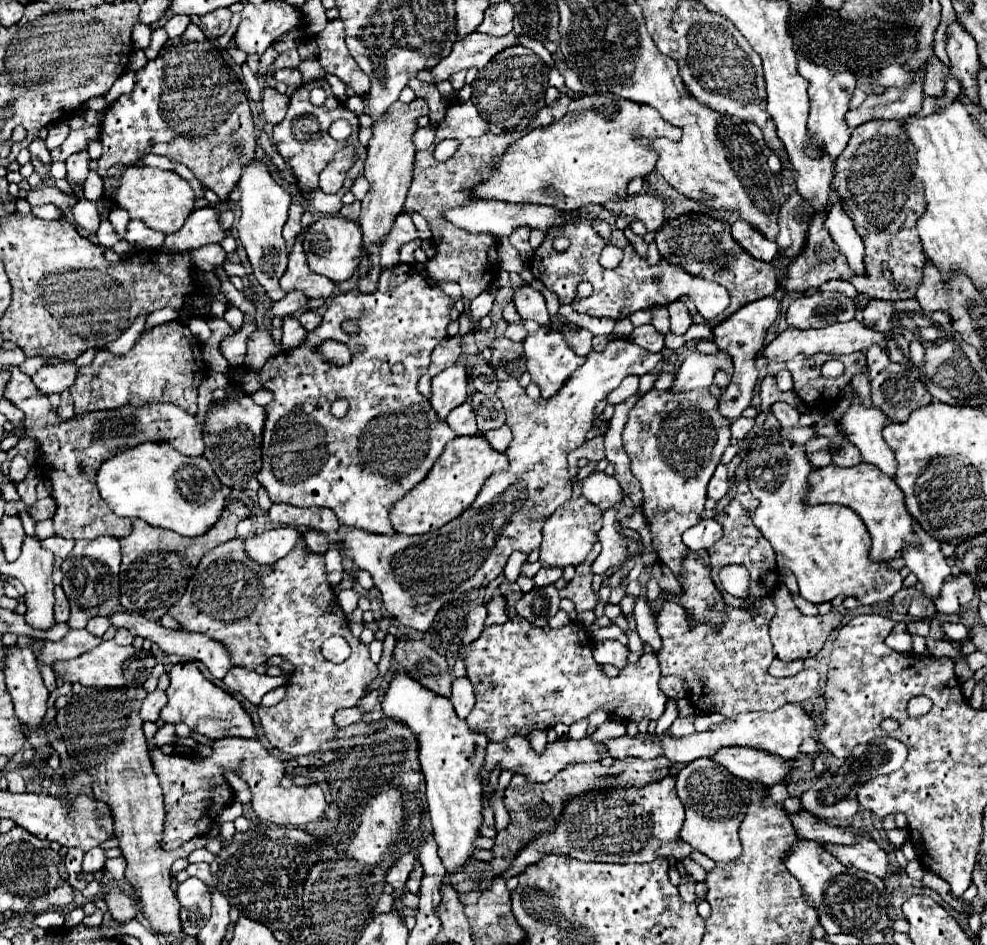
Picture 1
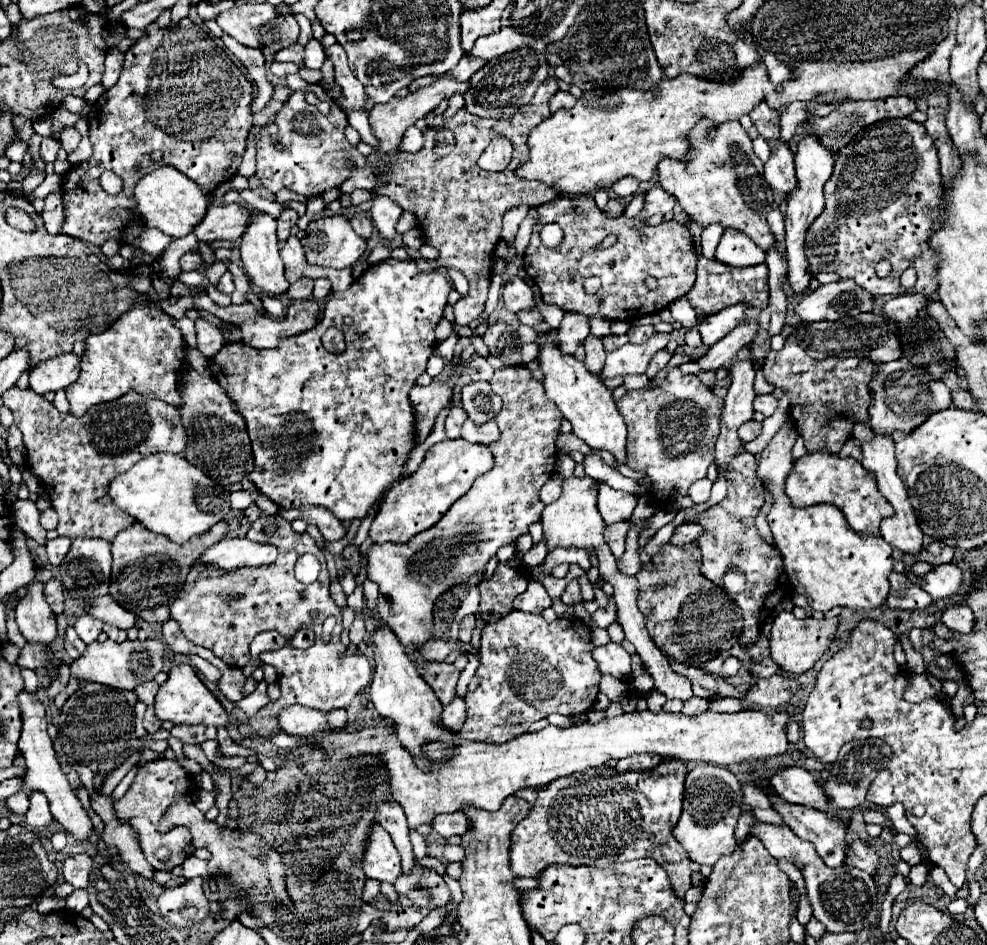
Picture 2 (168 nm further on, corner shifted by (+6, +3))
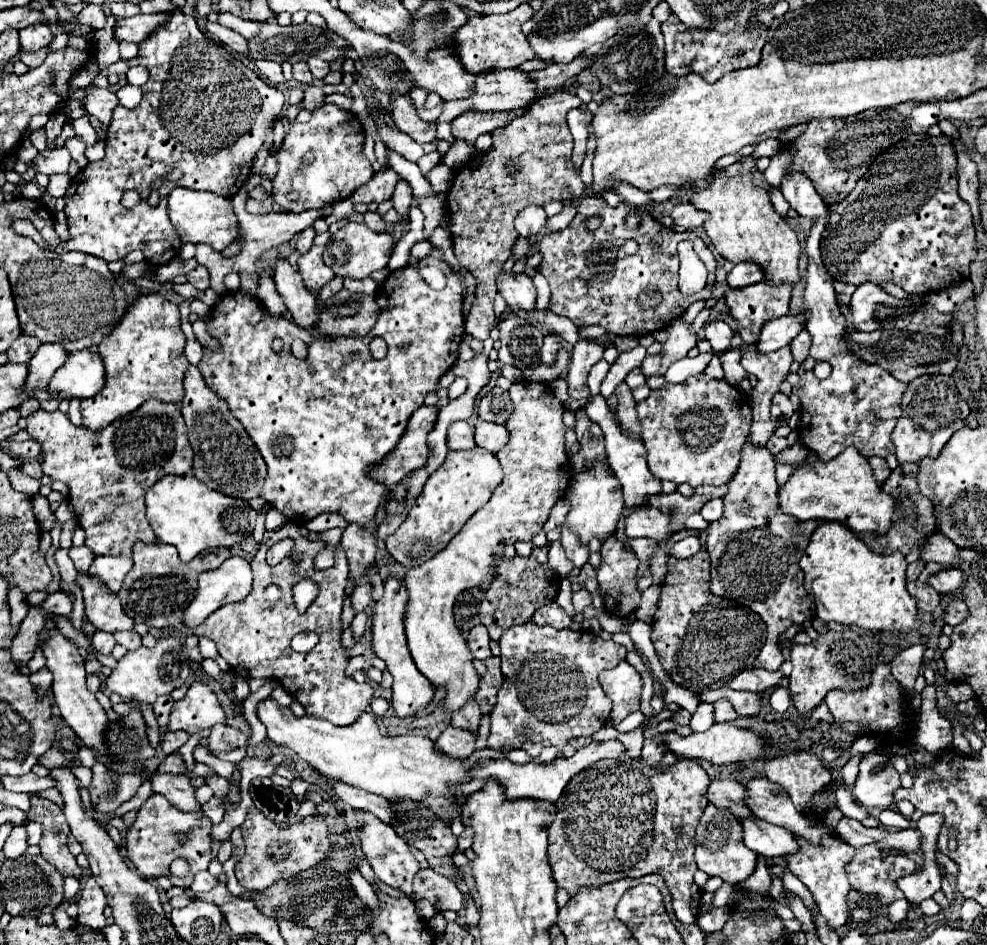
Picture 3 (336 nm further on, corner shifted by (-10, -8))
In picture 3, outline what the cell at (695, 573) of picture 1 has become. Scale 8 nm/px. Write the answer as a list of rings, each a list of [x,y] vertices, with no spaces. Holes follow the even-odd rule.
[[[702,549],[690,559],[668,557],[668,575],[662,583],[658,609],[652,621],[652,641],[672,681],[690,691],[700,693],[704,689],[726,687],[734,675],[752,667],[760,647],[766,641],[766,625],[758,613],[750,611],[740,603],[732,603],[730,599],[718,597],[710,591],[710,557],[708,551]]]

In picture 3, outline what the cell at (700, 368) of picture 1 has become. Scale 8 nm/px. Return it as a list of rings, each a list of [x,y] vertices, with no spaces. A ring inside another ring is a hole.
[[[804,313],[784,315],[780,319],[768,321],[762,327],[762,333],[760,333],[760,339],[758,339],[758,351],[760,353],[772,353],[772,351],[788,345],[802,331],[804,321],[806,321]]]

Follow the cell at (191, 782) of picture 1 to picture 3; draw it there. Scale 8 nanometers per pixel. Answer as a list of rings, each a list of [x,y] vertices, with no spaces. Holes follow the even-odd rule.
[[[152,793],[150,799],[140,807],[134,823],[126,831],[126,855],[132,865],[148,879],[170,877],[168,867],[176,857],[184,857],[190,863],[190,871],[198,873],[208,869],[208,863],[212,859],[211,828],[211,820],[203,813],[176,811],[164,795]],[[181,833],[186,835],[183,841],[179,837]]]

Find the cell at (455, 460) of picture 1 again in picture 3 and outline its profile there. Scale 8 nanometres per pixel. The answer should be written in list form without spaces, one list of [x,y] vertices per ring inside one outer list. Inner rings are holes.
[[[474,447],[470,451],[448,451],[446,461],[428,477],[424,491],[416,497],[406,521],[386,539],[388,553],[404,567],[416,567],[442,551],[462,525],[488,503],[494,487],[502,481],[502,467],[494,453]]]

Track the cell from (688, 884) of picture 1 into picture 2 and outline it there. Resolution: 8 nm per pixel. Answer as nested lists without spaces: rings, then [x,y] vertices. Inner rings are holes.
[[[662,760],[662,764],[658,764],[656,768],[652,768],[650,772],[630,772],[630,774],[618,774],[614,768],[602,764],[602,768],[588,768],[584,772],[574,772],[572,776],[562,776],[560,780],[552,780],[552,784],[540,788],[540,796],[536,798],[536,804],[532,806],[528,818],[524,818],[514,834],[512,834],[512,846],[510,846],[510,868],[516,876],[530,876],[530,878],[538,878],[540,872],[544,868],[548,868],[550,864],[570,864],[570,866],[596,866],[596,868],[608,868],[610,864],[614,862],[626,862],[626,860],[636,860],[636,858],[652,858],[656,864],[660,864],[666,874],[668,874],[668,880],[672,884],[672,890],[678,898],[684,898],[686,890],[690,888],[690,858],[688,854],[684,852],[684,848],[678,844],[678,840],[672,836],[672,828],[676,826],[678,818],[680,818],[680,812],[682,812],[682,800],[684,800],[684,776],[688,774],[688,768],[682,760]]]

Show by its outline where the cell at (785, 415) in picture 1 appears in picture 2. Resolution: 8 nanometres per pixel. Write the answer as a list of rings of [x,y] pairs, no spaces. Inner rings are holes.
[[[764,394],[764,396],[756,396],[754,400],[754,410],[762,412],[764,416],[772,416],[774,410],[778,406],[778,400],[772,394]]]

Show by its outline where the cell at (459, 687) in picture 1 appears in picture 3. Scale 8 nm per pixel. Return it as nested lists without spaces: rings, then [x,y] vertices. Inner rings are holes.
[[[448,723],[446,729],[436,739],[436,749],[448,751],[448,755],[460,755],[460,759],[462,757],[466,759],[466,757],[470,757],[474,753],[476,739],[478,739],[476,731],[458,729],[452,723]]]

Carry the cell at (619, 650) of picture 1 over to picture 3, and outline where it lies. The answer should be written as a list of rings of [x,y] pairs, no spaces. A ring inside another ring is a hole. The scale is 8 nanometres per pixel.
[[[622,661],[616,669],[604,671],[600,675],[600,685],[604,693],[612,699],[612,725],[618,725],[626,715],[640,709],[640,691],[642,691],[642,677],[640,673],[626,661]]]

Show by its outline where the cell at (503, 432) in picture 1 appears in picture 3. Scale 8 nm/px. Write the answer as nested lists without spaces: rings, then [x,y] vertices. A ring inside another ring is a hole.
[[[478,421],[476,423],[476,445],[482,449],[488,449],[492,453],[498,453],[508,443],[508,429],[504,425]]]

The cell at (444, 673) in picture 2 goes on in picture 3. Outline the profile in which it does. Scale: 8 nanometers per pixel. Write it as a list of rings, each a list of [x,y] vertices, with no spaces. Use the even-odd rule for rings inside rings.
[[[468,699],[468,703],[458,709],[456,713],[452,713],[452,719],[450,723],[454,723],[456,727],[464,727],[464,729],[470,729],[470,731],[476,731],[478,729],[478,723],[480,723],[480,707],[474,699]]]

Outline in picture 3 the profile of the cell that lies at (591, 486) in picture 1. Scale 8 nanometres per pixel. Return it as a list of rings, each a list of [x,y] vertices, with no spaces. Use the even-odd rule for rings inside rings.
[[[644,505],[628,511],[624,519],[626,537],[650,537],[656,541],[666,541],[674,531],[668,527],[668,515],[658,509]]]

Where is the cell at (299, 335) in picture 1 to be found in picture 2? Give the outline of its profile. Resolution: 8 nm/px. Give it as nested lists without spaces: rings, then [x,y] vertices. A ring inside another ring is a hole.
[[[262,294],[260,300],[262,300],[262,308],[264,308],[270,316],[282,316],[282,314],[284,314],[284,306],[282,306],[282,302],[280,302],[278,298],[268,296],[268,294]]]

